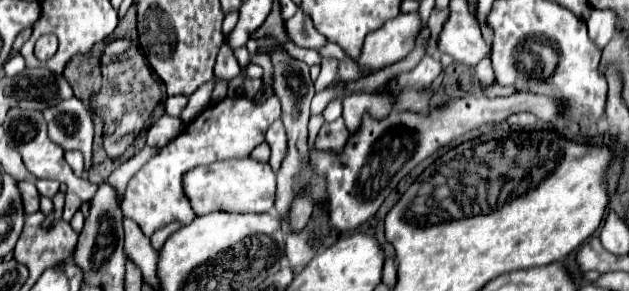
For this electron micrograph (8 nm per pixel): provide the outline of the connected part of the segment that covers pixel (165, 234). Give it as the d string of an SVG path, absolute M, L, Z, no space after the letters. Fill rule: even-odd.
M170 223L170 225L166 225L164 229L158 229L150 239L152 239L152 245L154 245L154 249L162 249L162 243L166 243L166 239L174 233L174 231L178 231L182 227L182 223Z

